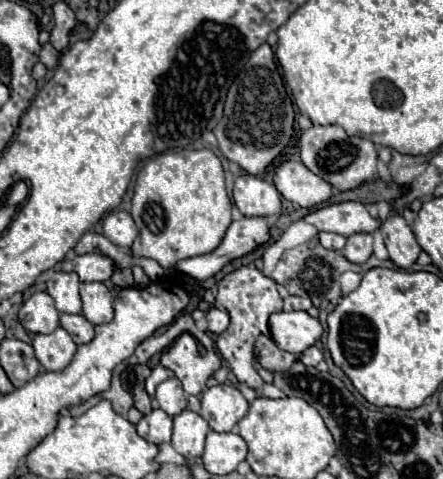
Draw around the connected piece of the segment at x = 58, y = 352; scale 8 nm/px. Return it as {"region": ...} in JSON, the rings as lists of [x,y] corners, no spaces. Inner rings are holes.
{"region":[[[59,326],[51,334],[37,334],[33,338],[33,350],[37,360],[45,370],[63,370],[75,356],[75,342],[71,336]]]}

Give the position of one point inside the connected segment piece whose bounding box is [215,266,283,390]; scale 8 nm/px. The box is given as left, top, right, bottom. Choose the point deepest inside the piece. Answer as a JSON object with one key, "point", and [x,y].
{"point":[250,297]}

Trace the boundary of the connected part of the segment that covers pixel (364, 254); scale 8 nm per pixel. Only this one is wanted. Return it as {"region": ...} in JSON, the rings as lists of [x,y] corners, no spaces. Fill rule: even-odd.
{"region":[[[357,232],[357,234],[351,234],[347,238],[343,256],[349,258],[349,262],[363,264],[363,262],[369,260],[371,254],[373,254],[373,234],[369,234],[369,232]]]}

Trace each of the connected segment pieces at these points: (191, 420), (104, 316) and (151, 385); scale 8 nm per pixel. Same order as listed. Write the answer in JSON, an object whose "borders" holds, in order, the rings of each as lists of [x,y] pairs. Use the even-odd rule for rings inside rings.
{"borders":[[[[183,410],[179,416],[173,418],[171,446],[187,460],[201,458],[207,432],[209,432],[209,424],[197,412]]],[[[103,282],[81,284],[83,316],[91,324],[105,324],[113,320],[113,294],[105,288]]],[[[161,364],[159,366],[155,366],[153,368],[153,372],[151,372],[151,376],[147,378],[147,394],[153,398],[155,396],[155,388],[161,384],[161,382],[165,382],[165,380],[169,380],[173,376],[173,372],[171,370],[167,370],[167,368],[163,368]]]]}

